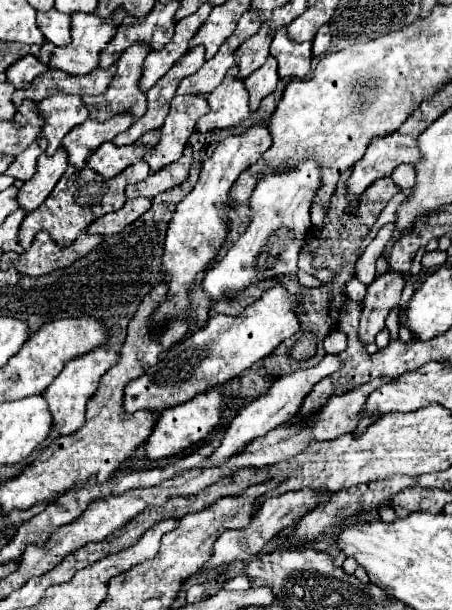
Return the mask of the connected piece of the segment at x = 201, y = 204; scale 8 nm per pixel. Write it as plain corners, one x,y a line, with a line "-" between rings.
257,124
249,128
241,136
229,136
225,138
215,154
203,162
199,182
195,184
193,192
185,196
169,222
167,228
167,240
165,240
165,256
163,256
163,272
171,276
169,282
169,294
163,302
163,316
159,320
171,320
185,316
185,308
189,306
189,286
195,282
197,276
207,268
207,264
217,256
217,250
221,242
225,240
229,226
227,226
227,214
229,214
229,190
239,178
243,170
247,170
251,164
259,160
259,156
269,150
271,136
265,124

